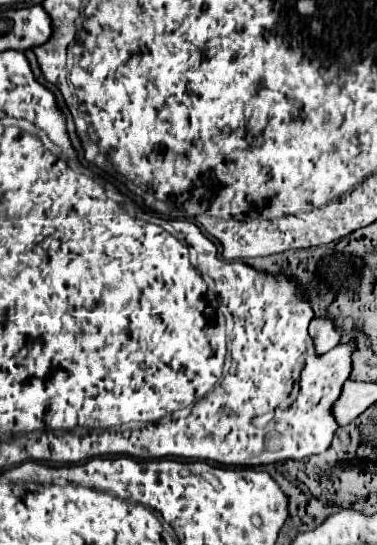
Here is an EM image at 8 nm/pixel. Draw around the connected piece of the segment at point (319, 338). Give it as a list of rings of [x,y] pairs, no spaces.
[[[319,318],[311,320],[309,336],[313,338],[313,346],[315,346],[317,356],[321,356],[321,354],[329,352],[331,348],[335,348],[341,340],[337,328],[333,328],[329,320],[319,320]]]

